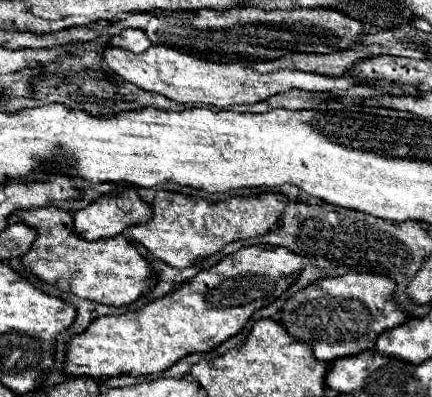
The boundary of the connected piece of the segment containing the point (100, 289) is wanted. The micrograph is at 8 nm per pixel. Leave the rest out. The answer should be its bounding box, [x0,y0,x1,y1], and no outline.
[17,207,153,305]

